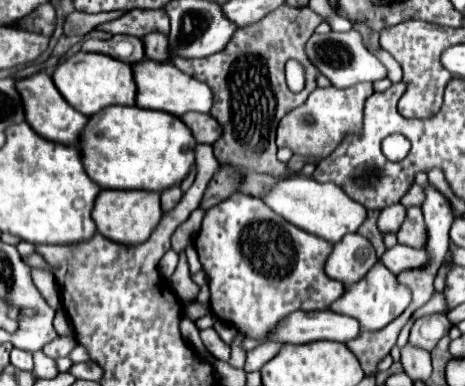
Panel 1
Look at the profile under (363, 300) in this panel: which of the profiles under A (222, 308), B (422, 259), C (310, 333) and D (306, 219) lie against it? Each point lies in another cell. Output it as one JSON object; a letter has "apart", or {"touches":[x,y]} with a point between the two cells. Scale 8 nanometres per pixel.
{"A":{"touches":[336,299]},"B":{"touches":[387,267]},"C":{"touches":[346,315]},"D":"apart"}

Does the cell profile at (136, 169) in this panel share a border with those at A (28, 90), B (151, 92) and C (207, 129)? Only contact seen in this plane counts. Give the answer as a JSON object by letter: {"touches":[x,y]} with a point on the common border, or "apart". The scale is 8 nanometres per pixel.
{"A":{"touches":[82,130]},"B":{"touches":[157,110]},"C":{"touches":[188,129]}}

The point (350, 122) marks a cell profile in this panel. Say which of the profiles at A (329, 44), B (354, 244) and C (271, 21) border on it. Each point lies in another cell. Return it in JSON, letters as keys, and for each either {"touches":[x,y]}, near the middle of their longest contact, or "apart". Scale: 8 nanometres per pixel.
{"A":{"touches":[351,85]},"B":"apart","C":{"touches":[285,114]}}

